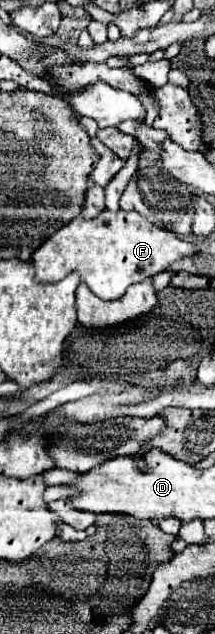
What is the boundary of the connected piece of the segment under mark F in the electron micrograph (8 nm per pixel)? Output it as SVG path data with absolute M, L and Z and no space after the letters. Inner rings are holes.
M103 209L93 219L85 219L83 215L71 219L67 225L63 225L57 233L53 233L49 239L43 241L43 245L39 245L35 249L31 261L35 263L37 281L53 283L53 281L61 281L71 271L79 271L81 279L91 287L91 291L97 297L101 297L101 299L117 299L117 297L121 297L121 293L125 293L125 289L129 285L145 281L145 279L153 277L155 273L169 269L171 263L187 259L187 257L193 257L197 253L199 251L197 251L197 247L193 243L189 243L185 239L179 239L169 229L161 229L161 227L153 225L151 221L147 221L137 211L123 211L123 209L109 211L109 209Z

